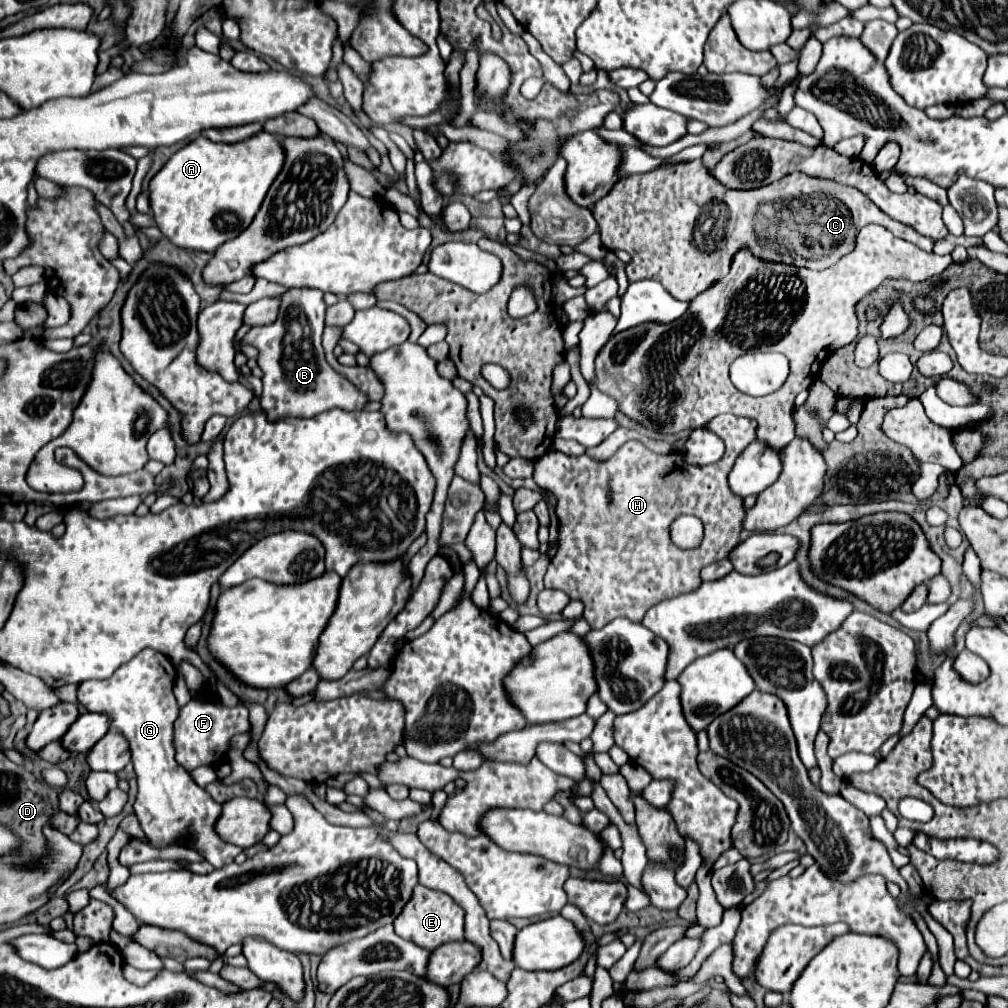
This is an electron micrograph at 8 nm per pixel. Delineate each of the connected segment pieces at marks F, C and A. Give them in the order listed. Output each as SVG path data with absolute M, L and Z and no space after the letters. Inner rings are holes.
M206 699L206 703L190 701L180 709L180 715L174 723L174 749L176 749L176 761L186 769L194 771L200 765L212 765L218 763L228 749L228 741L236 733L246 733L250 727L248 721L248 709L244 705L238 707L224 707L216 705L216 701Z
M700 159L666 163L644 175L626 175L594 205L592 213L602 231L602 245L610 251L622 249L630 253L632 263L626 265L628 279L660 281L678 301L690 301L696 293L708 289L712 281L724 277L734 253L744 245L750 245L752 253L768 261L826 269L854 249L856 233L864 225L876 223L924 251L932 251L934 247L930 237L890 219L864 193L850 185L798 171L760 189L736 191L720 185ZM706 207L712 225L724 225L724 235L714 243L712 251L702 251L694 237L698 219Z
M266 131L240 143L214 143L196 137L150 179L150 207L158 229L176 247L214 253L216 247L238 237L250 225L282 163L284 151L278 137Z

